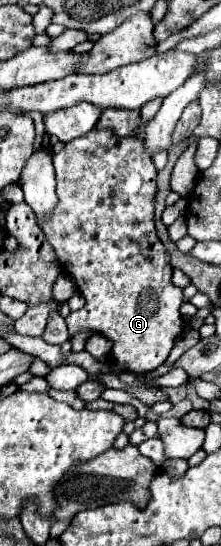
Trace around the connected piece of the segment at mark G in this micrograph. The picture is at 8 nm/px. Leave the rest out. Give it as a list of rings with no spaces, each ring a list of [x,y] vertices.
[[[93,128],[91,132],[87,132],[87,136],[75,138],[69,144],[65,144],[65,148],[53,156],[53,166],[55,166],[55,174],[57,174],[57,204],[55,204],[55,212],[51,214],[51,220],[47,220],[47,224],[39,224],[43,234],[47,236],[47,242],[53,246],[57,260],[61,262],[63,270],[67,274],[71,274],[75,278],[77,290],[85,296],[85,306],[77,312],[71,312],[67,316],[67,326],[69,326],[69,334],[75,334],[79,330],[95,330],[99,334],[103,334],[105,338],[109,338],[113,342],[113,350],[111,350],[111,358],[119,364],[123,364],[129,372],[135,374],[145,374],[145,372],[153,372],[157,370],[169,356],[175,340],[181,336],[185,322],[179,314],[179,308],[183,304],[183,290],[175,288],[171,278],[173,278],[173,266],[171,260],[167,260],[167,250],[163,248],[157,232],[155,232],[155,196],[157,196],[157,168],[153,164],[153,158],[147,156],[147,152],[143,152],[143,138],[135,140],[135,136],[125,136],[119,138],[115,136],[115,132],[111,132],[111,128]]]

